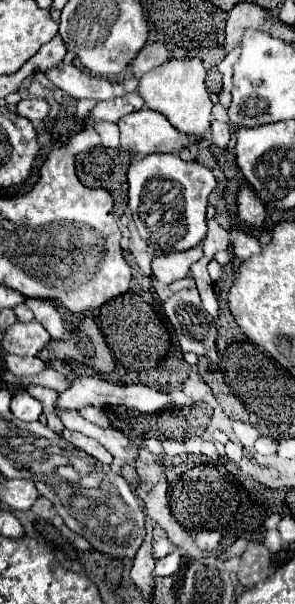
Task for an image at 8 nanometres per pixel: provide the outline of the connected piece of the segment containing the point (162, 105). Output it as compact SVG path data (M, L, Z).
M171 58L163 66L147 72L141 78L137 92L143 96L147 108L167 116L167 120L181 134L193 136L199 142L203 142L207 138L207 134L211 130L211 108L213 108L213 104L211 104L207 88L205 88L205 68L203 68L199 58L187 58L187 60Z

